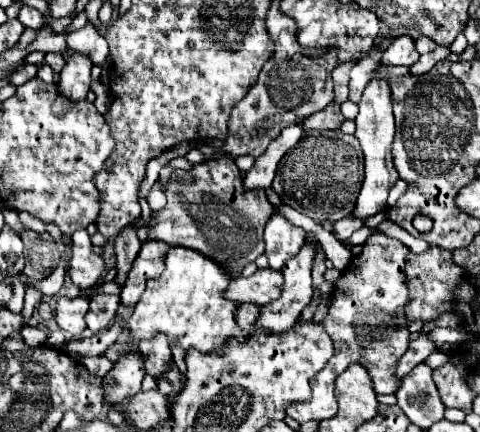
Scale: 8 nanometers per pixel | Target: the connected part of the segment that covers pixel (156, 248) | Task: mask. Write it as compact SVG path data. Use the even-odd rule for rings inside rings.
M146 240L142 244L142 250L138 254L138 258L132 264L132 270L126 278L126 286L122 288L122 304L124 306L134 306L138 304L142 292L144 292L144 284L150 278L158 278L164 270L164 254L168 252L168 246L162 242L150 242Z

